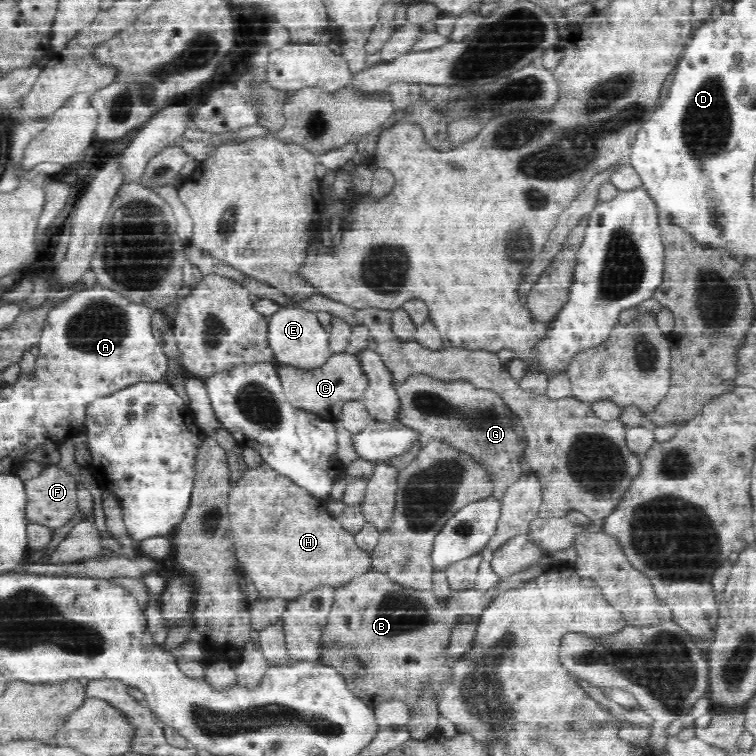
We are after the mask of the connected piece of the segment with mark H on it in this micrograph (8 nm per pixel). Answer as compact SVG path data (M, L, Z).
M261 462L258 468L244 472L238 484L231 488L228 500L231 538L235 551L246 562L248 576L259 592L259 599L296 599L318 585L346 586L358 576L371 571L371 552L360 547L356 535L342 525L340 519L327 510L326 499L316 497L298 486L272 466Z

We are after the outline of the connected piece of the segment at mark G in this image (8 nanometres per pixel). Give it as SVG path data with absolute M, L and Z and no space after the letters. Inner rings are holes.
M428 375L407 378L397 391L402 401L403 427L445 442L479 466L486 473L494 498L500 501L508 485L523 475L528 433L524 428L516 431L517 415L499 393L476 388L466 381L444 382Z

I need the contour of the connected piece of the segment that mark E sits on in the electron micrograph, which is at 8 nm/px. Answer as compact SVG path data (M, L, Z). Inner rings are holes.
M281 307L275 315L270 317L268 341L274 349L274 361L282 365L292 365L313 369L328 362L333 354L330 346L329 332L320 324L315 312L302 308Z

